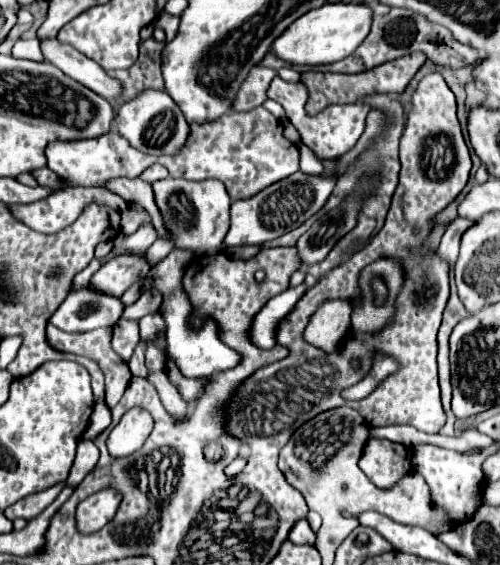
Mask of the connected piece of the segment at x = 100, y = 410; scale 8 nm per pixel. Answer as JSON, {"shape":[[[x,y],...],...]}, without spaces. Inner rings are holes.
{"shape":[[[98,402],[98,404],[94,406],[92,416],[90,416],[90,424],[88,424],[88,428],[86,428],[84,438],[86,438],[86,440],[92,440],[92,438],[98,436],[108,424],[110,424],[110,408],[108,408],[104,402]]]}

